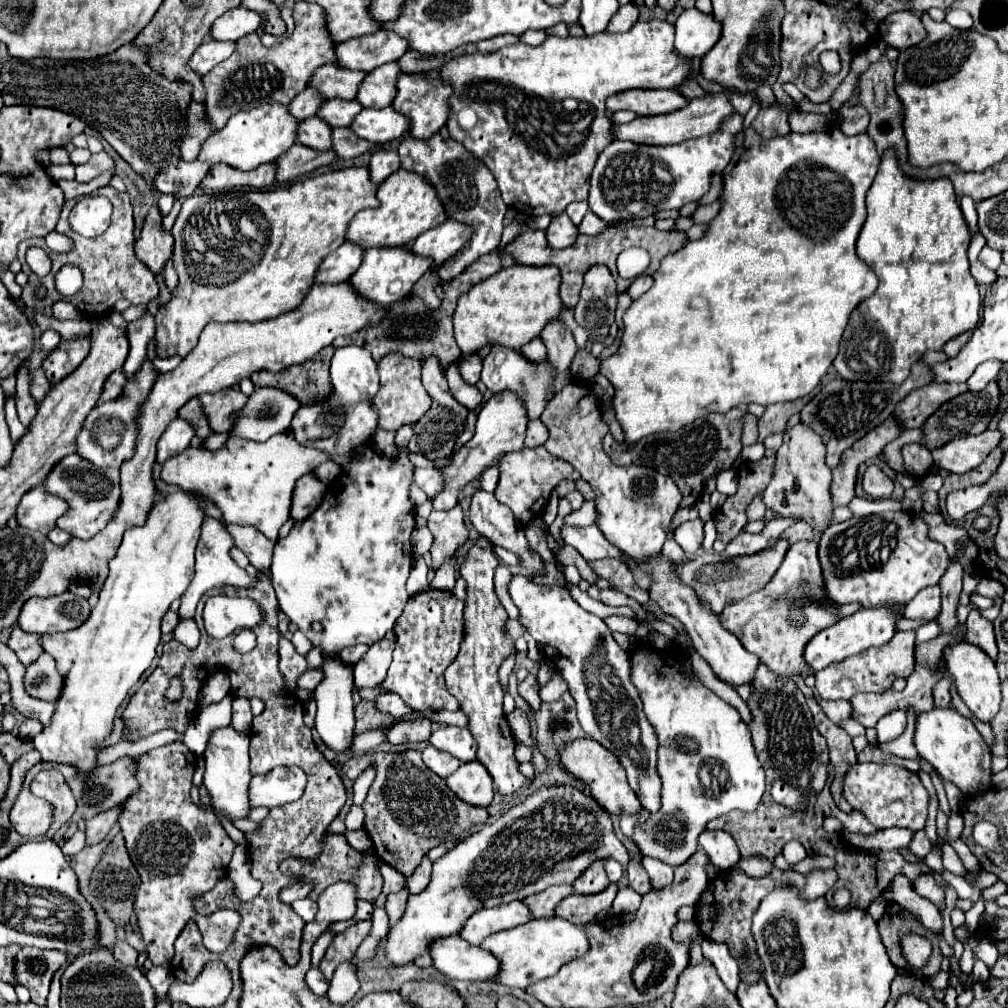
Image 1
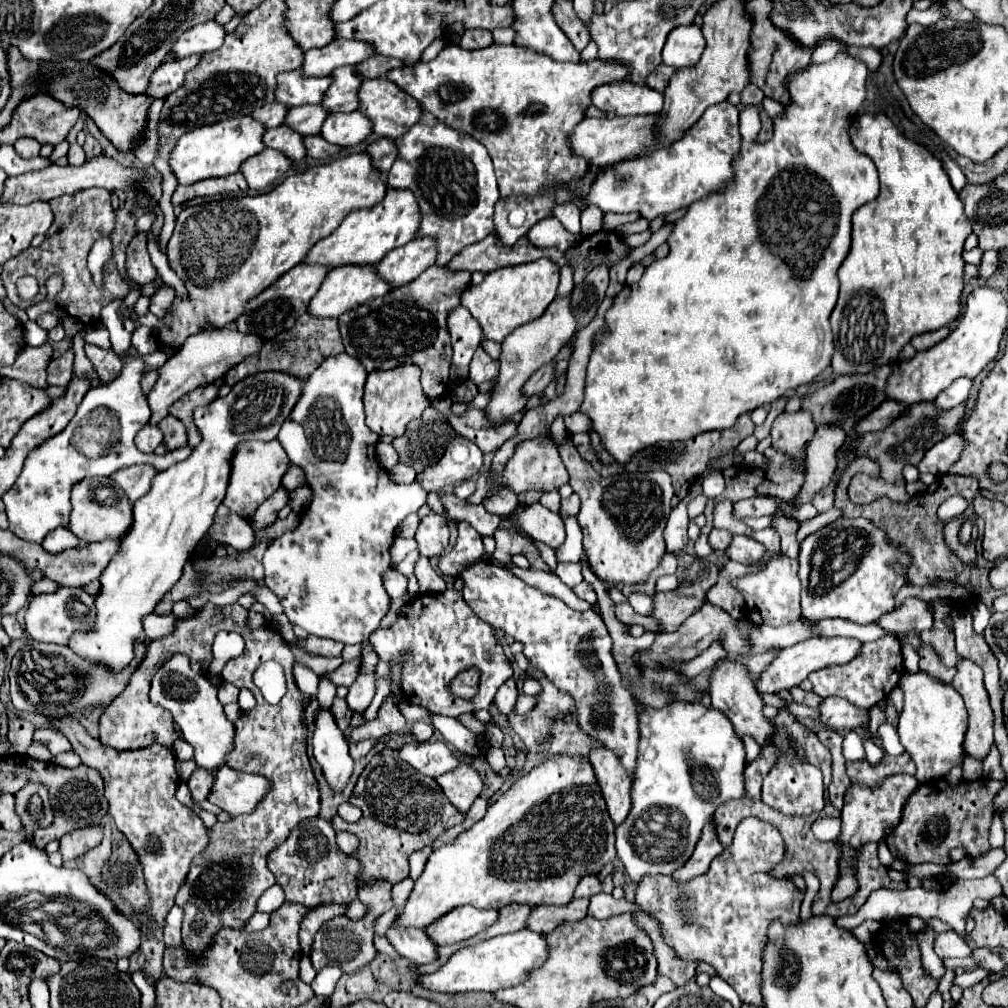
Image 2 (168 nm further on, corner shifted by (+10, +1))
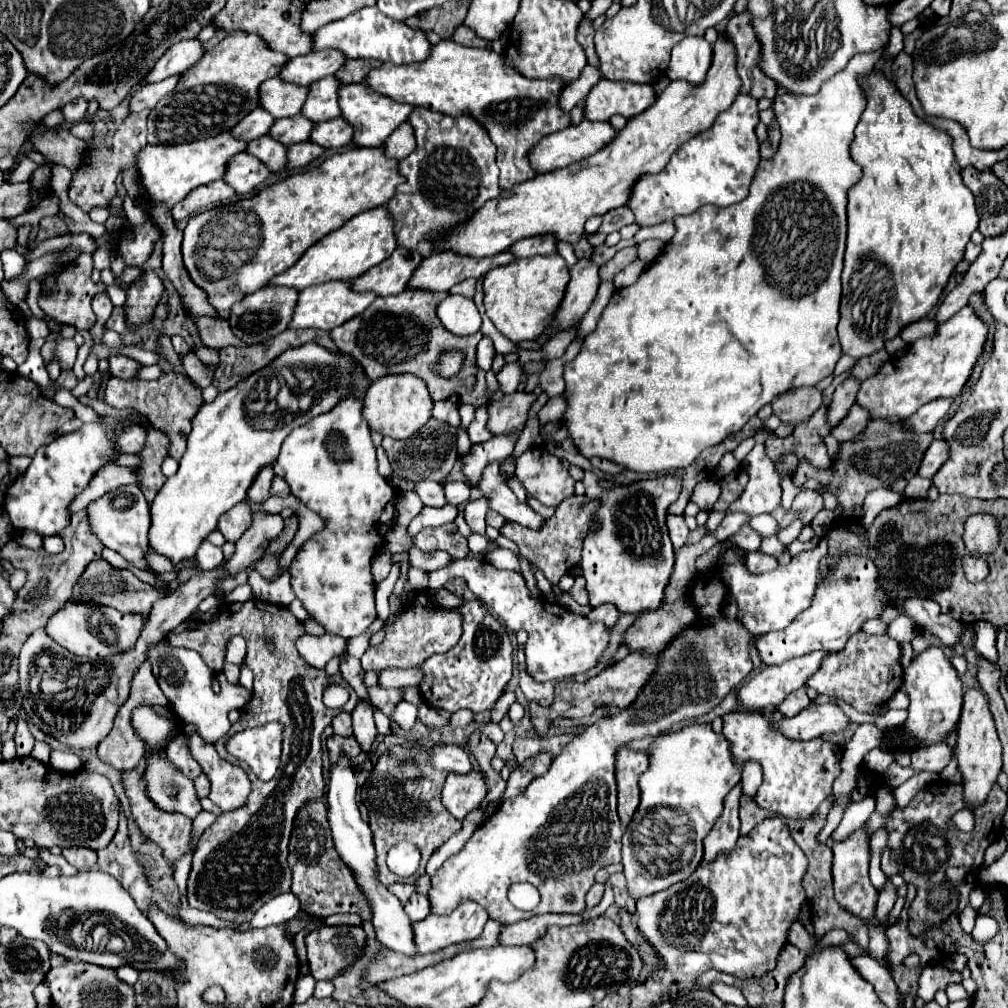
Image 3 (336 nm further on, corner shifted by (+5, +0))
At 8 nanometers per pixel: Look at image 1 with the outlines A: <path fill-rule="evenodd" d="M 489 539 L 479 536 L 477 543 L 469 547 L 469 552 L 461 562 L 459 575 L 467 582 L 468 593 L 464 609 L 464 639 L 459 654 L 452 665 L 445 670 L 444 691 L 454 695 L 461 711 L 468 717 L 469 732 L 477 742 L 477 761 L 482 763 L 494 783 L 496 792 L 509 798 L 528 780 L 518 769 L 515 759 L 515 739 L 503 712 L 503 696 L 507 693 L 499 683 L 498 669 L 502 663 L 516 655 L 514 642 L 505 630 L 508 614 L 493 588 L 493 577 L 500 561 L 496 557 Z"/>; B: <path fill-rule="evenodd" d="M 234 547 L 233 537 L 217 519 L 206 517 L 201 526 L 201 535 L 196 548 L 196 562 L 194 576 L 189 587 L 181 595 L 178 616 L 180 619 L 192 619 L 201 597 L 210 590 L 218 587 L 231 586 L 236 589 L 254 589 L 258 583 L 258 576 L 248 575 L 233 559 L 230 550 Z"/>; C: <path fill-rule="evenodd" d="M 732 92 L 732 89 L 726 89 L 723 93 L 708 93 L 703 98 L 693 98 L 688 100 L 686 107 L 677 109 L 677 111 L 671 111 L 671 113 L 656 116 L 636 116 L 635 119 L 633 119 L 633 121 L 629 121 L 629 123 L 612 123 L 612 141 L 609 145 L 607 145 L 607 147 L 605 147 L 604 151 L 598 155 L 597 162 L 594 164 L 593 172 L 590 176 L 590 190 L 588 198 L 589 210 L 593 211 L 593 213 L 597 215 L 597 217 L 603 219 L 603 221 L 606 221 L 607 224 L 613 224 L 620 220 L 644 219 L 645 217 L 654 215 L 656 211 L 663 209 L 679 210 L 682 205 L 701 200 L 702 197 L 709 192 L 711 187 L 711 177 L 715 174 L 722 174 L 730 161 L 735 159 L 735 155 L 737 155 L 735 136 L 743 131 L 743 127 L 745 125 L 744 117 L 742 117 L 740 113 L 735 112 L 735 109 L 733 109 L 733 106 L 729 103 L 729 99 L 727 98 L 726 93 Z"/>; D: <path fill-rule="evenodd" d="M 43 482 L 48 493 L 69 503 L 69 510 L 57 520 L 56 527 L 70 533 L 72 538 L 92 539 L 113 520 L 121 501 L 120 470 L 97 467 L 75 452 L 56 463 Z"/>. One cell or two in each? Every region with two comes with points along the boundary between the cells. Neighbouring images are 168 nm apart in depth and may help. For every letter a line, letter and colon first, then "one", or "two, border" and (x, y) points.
A: one
B: one
C: two, border (735, 113), (711, 133), (674, 144), (612, 140)
D: one

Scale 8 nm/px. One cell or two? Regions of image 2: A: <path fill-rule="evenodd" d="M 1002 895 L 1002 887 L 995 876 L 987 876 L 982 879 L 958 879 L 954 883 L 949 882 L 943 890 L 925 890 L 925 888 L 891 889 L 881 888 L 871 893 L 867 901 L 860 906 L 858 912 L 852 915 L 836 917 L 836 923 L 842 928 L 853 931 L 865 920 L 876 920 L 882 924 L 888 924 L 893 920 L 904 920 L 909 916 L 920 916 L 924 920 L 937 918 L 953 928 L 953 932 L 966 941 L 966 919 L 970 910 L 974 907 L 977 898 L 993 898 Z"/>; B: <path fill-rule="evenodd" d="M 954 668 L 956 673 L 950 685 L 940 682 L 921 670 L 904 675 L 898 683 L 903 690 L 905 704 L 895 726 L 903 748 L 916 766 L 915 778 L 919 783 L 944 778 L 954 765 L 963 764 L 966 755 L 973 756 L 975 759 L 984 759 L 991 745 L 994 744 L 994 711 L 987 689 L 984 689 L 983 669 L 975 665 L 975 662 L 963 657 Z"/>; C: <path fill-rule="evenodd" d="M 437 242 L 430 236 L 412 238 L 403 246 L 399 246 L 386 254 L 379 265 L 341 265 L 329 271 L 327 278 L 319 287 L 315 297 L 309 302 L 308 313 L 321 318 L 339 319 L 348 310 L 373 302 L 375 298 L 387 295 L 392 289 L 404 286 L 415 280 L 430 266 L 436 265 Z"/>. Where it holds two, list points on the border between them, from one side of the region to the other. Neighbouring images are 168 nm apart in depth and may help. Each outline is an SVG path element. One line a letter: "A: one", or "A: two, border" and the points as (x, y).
A: one
B: two, border (949, 685), (960, 695), (967, 713), (967, 727), (962, 744), (966, 754)
C: two, border (376, 266), (375, 268), (378, 273), (392, 288)

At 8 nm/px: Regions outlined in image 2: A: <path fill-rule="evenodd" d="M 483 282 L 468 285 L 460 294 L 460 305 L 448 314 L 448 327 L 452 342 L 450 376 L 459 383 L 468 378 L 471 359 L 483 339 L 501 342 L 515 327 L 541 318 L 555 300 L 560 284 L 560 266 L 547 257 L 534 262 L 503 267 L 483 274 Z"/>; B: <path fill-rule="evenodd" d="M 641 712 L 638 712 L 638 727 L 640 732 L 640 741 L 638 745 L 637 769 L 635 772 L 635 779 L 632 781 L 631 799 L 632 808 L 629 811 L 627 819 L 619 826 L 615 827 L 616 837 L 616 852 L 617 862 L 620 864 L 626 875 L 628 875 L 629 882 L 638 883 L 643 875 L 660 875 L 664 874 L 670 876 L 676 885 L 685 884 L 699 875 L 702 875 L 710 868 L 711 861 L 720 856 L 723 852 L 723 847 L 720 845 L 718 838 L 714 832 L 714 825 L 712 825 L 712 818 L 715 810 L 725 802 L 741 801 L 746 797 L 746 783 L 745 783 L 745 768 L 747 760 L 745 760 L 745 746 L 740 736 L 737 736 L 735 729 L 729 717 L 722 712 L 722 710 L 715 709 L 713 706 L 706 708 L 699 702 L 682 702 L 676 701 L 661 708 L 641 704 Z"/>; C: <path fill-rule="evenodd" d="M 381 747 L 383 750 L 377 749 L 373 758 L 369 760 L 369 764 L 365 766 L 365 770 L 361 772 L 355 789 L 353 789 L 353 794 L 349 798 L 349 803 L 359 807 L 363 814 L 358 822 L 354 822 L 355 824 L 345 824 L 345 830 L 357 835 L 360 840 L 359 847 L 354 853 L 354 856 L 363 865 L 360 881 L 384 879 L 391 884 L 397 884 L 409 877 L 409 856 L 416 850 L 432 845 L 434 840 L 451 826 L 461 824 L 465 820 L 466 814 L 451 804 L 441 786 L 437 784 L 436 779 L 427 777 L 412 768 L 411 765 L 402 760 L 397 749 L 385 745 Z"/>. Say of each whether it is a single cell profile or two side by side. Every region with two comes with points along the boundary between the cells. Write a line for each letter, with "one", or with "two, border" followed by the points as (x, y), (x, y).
A: two, border (460, 305), (476, 319), (484, 338)
B: two, border (711, 822), (701, 830), (692, 853), (670, 875)
C: one

